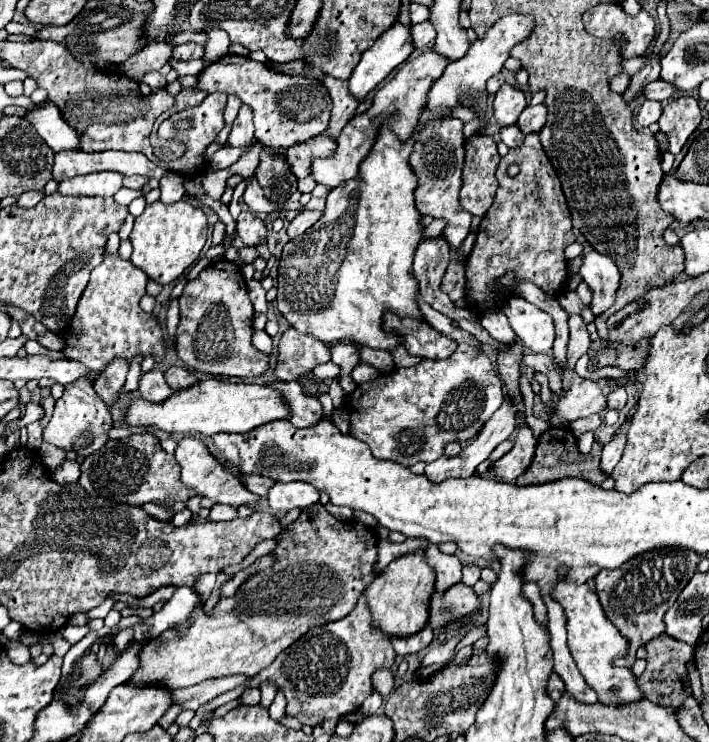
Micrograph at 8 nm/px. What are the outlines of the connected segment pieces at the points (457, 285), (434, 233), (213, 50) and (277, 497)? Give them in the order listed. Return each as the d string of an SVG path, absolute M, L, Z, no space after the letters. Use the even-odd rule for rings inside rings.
M451 249L451 265L447 267L441 289L443 293L449 295L451 301L457 301L459 297L465 295L465 267L457 261L457 253L453 249Z
M434 219L430 225L425 227L423 231L423 239L438 237L446 224L447 222L444 219Z
M205 28L204 31L208 35L208 41L205 45L204 59L210 62L215 62L228 53L231 44L228 34L221 29Z
M295 481L295 483L275 483L267 497L269 505L275 511L287 513L293 507L305 509L319 503L319 489L311 483Z

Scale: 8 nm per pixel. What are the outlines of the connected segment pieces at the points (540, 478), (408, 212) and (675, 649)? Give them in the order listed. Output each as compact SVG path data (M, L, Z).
M547 429L541 437L539 437L539 443L537 443L537 449L535 449L535 457L533 457L533 463L531 467L521 475L517 477L517 485L541 485L541 483L551 483L551 481L557 481L557 479L563 479L563 477L579 477L583 481L589 481L591 485L601 485L607 475L601 473L599 469L599 457L601 457L601 449L603 445L597 441L591 449L589 455L583 455L579 453L577 449L577 439L575 435L571 433L571 429Z
M383 125L377 137L377 145L361 163L361 179L347 181L339 189L333 189L327 197L325 215L311 229L307 229L303 237L295 237L283 247L277 279L277 309L291 323L291 327L311 333L323 343L333 343L337 337L347 337L353 343L385 351L401 345L399 335L385 333L381 323L383 311L393 311L399 317L419 317L415 303L419 287L415 285L411 267L411 249L419 245L423 225L419 223L421 215L413 201L415 177L411 173L411 165L407 165L415 137L417 133L413 131L411 139L401 143L395 133Z
M665 633L653 637L647 645L647 669L645 673L639 677L639 691L643 693L645 699L663 705L663 707L675 707L683 703L683 697L691 695L691 685L689 685L689 677L687 677L687 661L693 659L693 645L675 641L671 637L667 637Z

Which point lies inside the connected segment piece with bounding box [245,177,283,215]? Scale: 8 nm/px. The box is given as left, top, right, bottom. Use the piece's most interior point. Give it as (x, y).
(254, 197)

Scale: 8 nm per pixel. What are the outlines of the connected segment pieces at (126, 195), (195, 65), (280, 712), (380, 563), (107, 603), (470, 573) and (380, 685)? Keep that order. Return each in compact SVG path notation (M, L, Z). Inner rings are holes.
M123 187L113 196L113 198L118 204L128 206L133 199L142 195L142 190L136 191Z
M171 57L171 59L169 59L169 65L179 73L179 77L185 77L185 75L199 75L199 69L203 69L203 59L179 61L179 59Z
M279 691L277 693L277 697L273 699L273 703L271 703L271 707L269 707L269 715L271 715L271 719L275 719L275 721L279 721L283 715L285 715L285 695L283 695L283 691Z
M379 539L379 557L377 557L377 563L375 563L375 573L381 573L393 559L397 559L399 555L403 553L409 553L409 551L417 551L421 547L427 547L427 541L415 541L415 539L405 539L403 543L393 543L389 539Z
M107 597L99 607L95 607L95 609L91 609L91 611L85 613L85 615L87 615L87 621L93 621L93 619L105 619L107 613L113 609L115 603L117 603L115 597Z
M465 565L463 567L463 583L469 585L469 587L473 587L477 581L479 581L479 567Z
M379 669L377 673L371 675L371 681L373 681L375 691L379 691L383 697L387 697L395 687L395 673L391 669Z

